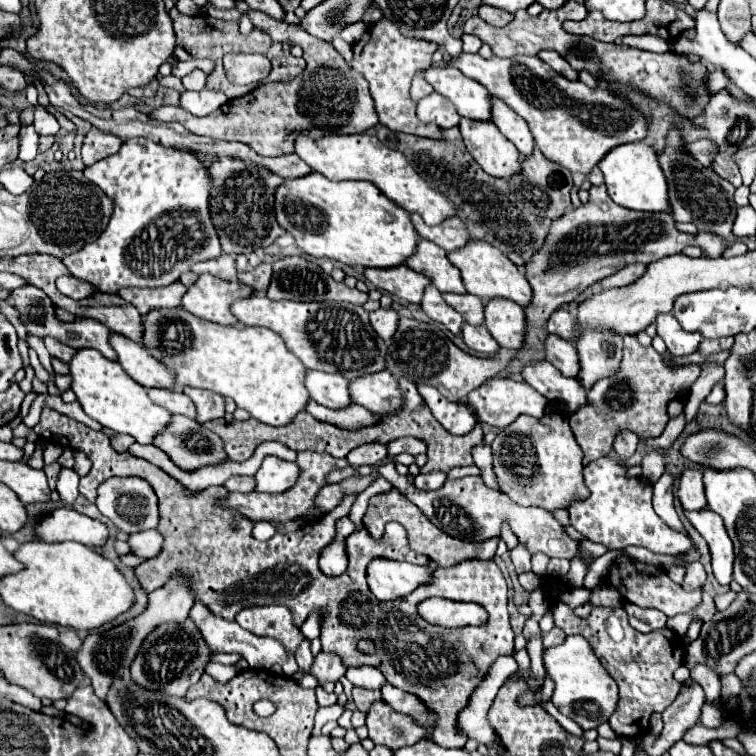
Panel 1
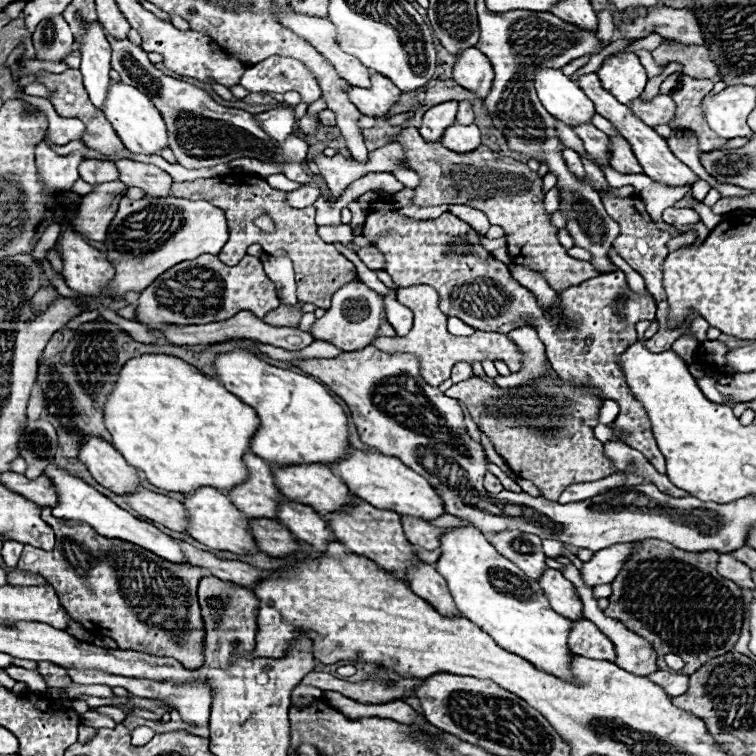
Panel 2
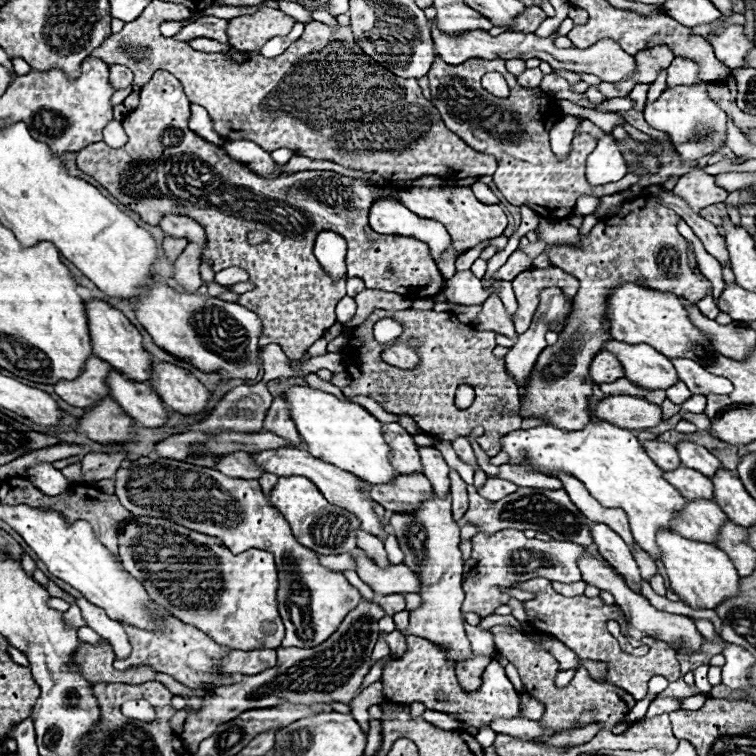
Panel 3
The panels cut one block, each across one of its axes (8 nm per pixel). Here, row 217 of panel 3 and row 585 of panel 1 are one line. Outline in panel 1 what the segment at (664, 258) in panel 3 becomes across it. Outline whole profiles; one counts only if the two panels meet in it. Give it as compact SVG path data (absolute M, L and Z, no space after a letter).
M622 554L616 564L610 568L608 572L612 576L612 586L618 588L622 592L622 596L638 606L650 606L650 608L658 608L660 612L664 612L666 616L676 616L676 614L684 614L694 610L700 600L702 600L702 590L696 588L692 592L684 592L676 582L672 582L666 572L662 568L656 566L640 566L638 562L630 560L626 554Z

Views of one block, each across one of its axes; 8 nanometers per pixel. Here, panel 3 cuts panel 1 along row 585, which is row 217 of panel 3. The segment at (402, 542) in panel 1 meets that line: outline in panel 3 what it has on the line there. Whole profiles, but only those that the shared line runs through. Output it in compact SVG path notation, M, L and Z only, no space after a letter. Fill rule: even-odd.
M156 70L148 84L140 88L140 104L124 118L124 130L128 134L126 146L110 148L104 142L94 142L92 146L86 146L78 152L78 168L94 176L120 204L140 214L140 218L150 226L158 226L160 218L168 214L180 214L194 218L202 228L206 228L206 256L212 258L214 272L238 266L250 274L250 282L254 284L254 288L250 292L240 294L238 302L248 310L256 312L260 318L260 346L276 342L282 346L286 356L298 360L336 322L334 308L340 298L346 296L346 284L344 280L332 282L332 278L322 270L322 266L312 254L314 240L322 230L334 230L348 242L350 250L356 250L356 276L362 278L368 288L400 292L398 286L432 286L432 294L416 292L416 296L434 296L442 290L444 278L432 262L430 248L424 242L410 236L378 234L368 226L368 206L372 206L380 188L376 182L354 180L330 170L304 170L294 174L278 174L276 178L262 178L246 164L232 160L222 146L206 142L196 132L192 132L188 128L188 120L190 104L180 82L164 70ZM440 186L440 188L408 188L402 190L400 194L400 202L404 206L408 206L414 214L422 216L422 218L434 218L438 222L442 222L446 226L448 232L452 232L456 250L468 250L476 244L480 244L484 238L494 238L498 234L504 232L508 220L504 210L500 208L500 204L482 204L474 198L470 186L460 186L460 188L448 188L448 186ZM250 232L264 232L268 240L262 244L250 244Z

